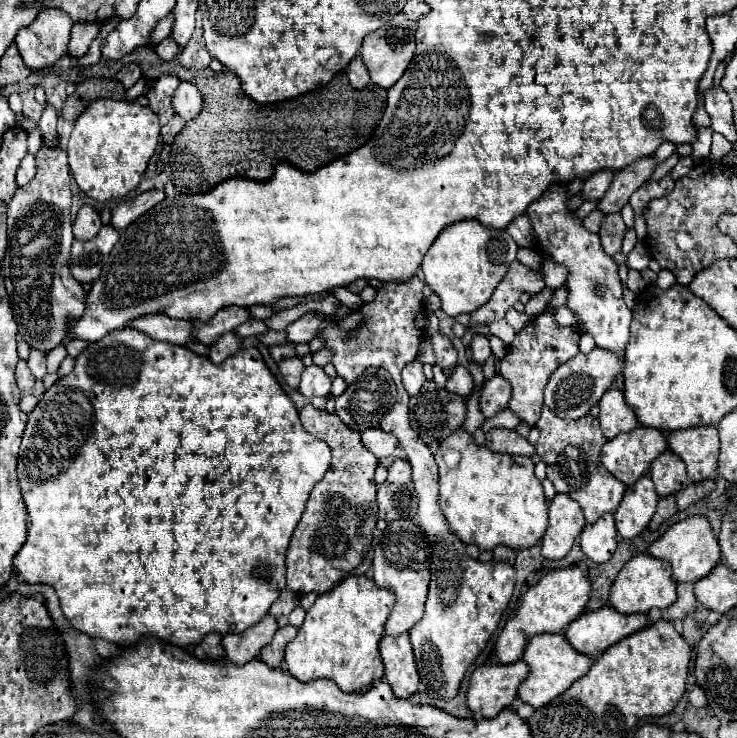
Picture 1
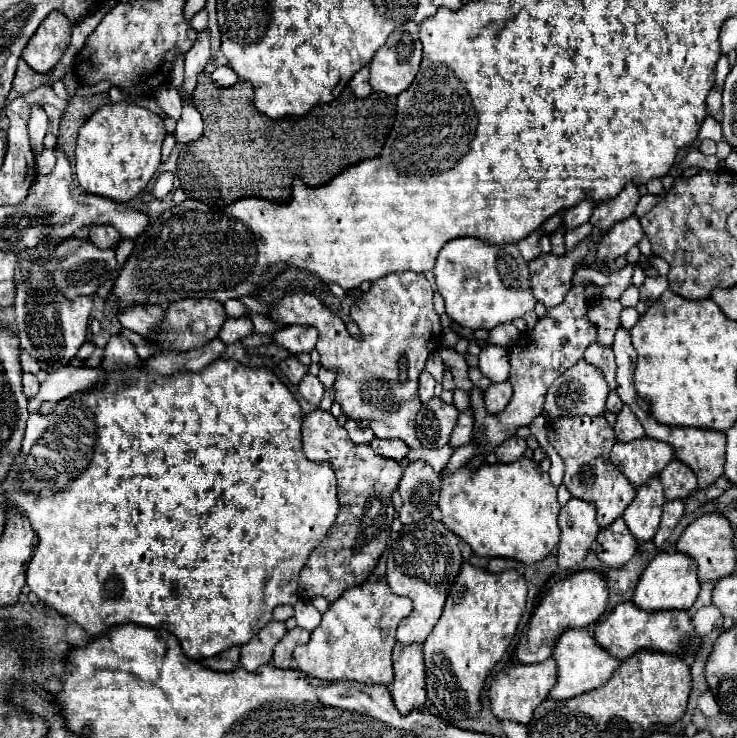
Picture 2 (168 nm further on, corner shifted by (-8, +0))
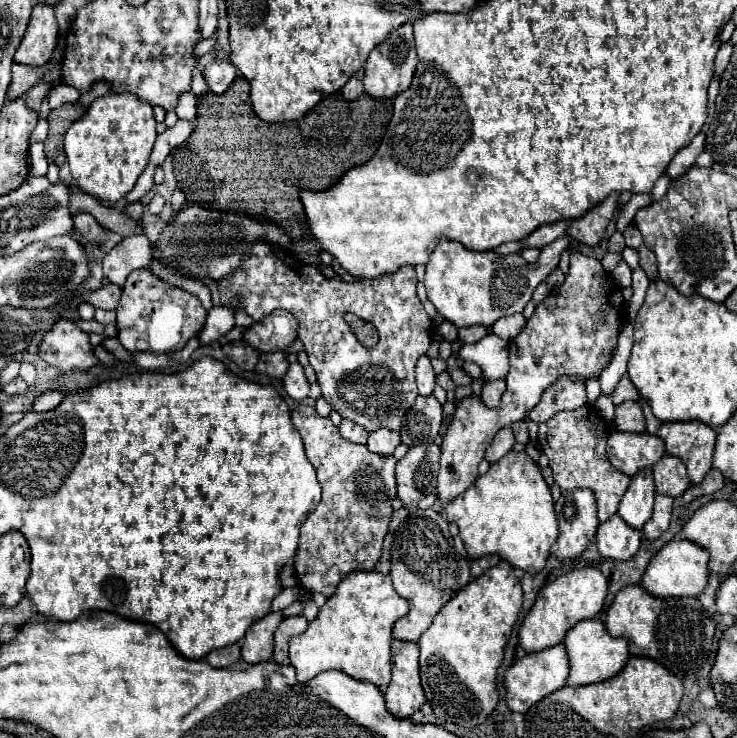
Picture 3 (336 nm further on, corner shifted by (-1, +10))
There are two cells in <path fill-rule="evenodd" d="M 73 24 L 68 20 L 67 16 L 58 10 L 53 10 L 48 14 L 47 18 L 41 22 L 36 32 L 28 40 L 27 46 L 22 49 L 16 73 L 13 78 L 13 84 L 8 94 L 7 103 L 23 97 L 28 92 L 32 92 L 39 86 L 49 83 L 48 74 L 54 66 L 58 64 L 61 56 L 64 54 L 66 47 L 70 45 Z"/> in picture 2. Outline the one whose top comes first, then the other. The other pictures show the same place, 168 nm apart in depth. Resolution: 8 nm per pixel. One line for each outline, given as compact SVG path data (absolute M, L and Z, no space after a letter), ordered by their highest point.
M53 10L28 40L21 58L33 71L48 75L70 45L72 29L73 24L67 16Z
M20 57L13 78L13 84L8 94L7 103L16 100L16 98L23 97L25 94L28 94L28 92L32 92L34 89L46 83L49 83L48 75L33 71L25 60Z

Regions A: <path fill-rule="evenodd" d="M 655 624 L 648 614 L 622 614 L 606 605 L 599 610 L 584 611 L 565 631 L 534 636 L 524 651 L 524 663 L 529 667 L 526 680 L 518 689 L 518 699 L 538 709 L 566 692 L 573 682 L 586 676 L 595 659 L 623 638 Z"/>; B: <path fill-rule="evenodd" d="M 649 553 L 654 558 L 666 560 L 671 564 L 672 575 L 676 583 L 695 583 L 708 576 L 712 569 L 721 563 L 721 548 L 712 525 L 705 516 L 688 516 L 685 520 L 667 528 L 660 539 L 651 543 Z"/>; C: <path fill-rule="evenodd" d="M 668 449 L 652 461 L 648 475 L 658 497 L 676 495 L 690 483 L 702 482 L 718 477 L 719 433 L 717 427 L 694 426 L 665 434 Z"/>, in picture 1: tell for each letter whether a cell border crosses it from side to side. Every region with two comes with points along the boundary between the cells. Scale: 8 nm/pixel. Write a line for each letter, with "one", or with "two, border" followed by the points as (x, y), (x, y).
A: two, border (563, 632), (565, 639), (578, 651), (594, 659)
B: one
C: two, border (668, 449), (673, 451), (683, 461), (686, 475), (690, 482)

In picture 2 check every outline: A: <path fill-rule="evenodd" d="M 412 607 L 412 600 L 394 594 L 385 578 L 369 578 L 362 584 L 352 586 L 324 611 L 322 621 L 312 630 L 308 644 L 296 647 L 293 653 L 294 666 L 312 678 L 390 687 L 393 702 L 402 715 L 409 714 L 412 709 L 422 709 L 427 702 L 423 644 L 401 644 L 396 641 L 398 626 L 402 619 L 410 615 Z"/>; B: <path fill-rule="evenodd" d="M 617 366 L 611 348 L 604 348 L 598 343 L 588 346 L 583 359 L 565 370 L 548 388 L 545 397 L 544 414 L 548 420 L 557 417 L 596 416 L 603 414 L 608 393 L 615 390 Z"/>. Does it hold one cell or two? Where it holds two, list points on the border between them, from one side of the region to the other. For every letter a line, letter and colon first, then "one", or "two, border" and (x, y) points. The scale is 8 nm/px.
A: two, border (396, 641), (390, 655), (393, 669), (393, 679), (390, 682), (390, 686)
B: two, border (583, 359), (595, 365), (601, 371), (610, 391)

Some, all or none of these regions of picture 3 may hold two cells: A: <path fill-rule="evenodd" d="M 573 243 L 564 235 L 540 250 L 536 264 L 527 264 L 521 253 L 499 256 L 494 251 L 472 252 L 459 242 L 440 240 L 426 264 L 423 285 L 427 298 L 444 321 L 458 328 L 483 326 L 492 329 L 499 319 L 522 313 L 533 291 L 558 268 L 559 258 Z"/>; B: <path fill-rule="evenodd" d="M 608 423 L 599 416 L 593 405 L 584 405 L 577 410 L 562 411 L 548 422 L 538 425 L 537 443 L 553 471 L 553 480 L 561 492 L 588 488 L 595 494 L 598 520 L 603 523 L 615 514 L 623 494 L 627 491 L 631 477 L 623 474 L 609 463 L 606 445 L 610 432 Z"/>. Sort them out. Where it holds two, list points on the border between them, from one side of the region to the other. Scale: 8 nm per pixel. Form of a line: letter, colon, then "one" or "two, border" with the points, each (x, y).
A: one
B: one

